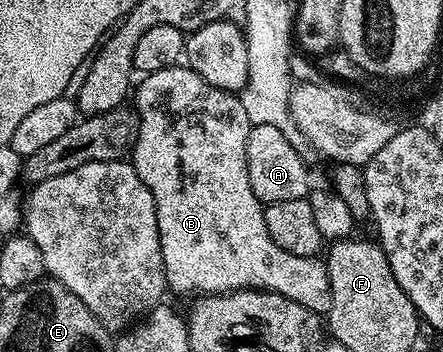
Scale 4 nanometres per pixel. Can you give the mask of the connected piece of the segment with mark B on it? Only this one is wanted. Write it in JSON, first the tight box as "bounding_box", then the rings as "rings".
{"bounding_box":[130,63,332,315],"rings":[[[184,63],[154,71],[139,80],[134,112],[140,130],[132,146],[130,163],[154,199],[167,288],[180,297],[192,298],[237,293],[239,289],[262,289],[302,303],[311,313],[326,315],[332,306],[327,264],[319,256],[299,257],[282,251],[270,239],[270,231],[266,231],[264,205],[250,187],[246,167],[246,139],[250,139],[253,125],[241,98],[206,83],[202,75]]]}

